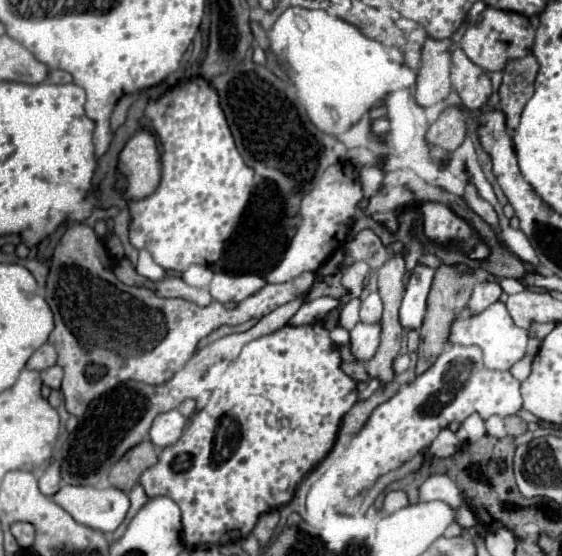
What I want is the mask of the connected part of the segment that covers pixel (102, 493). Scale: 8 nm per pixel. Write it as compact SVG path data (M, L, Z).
M66 484L52 498L76 522L102 532L114 532L122 524L130 506L128 496L118 488L98 490L92 486Z

